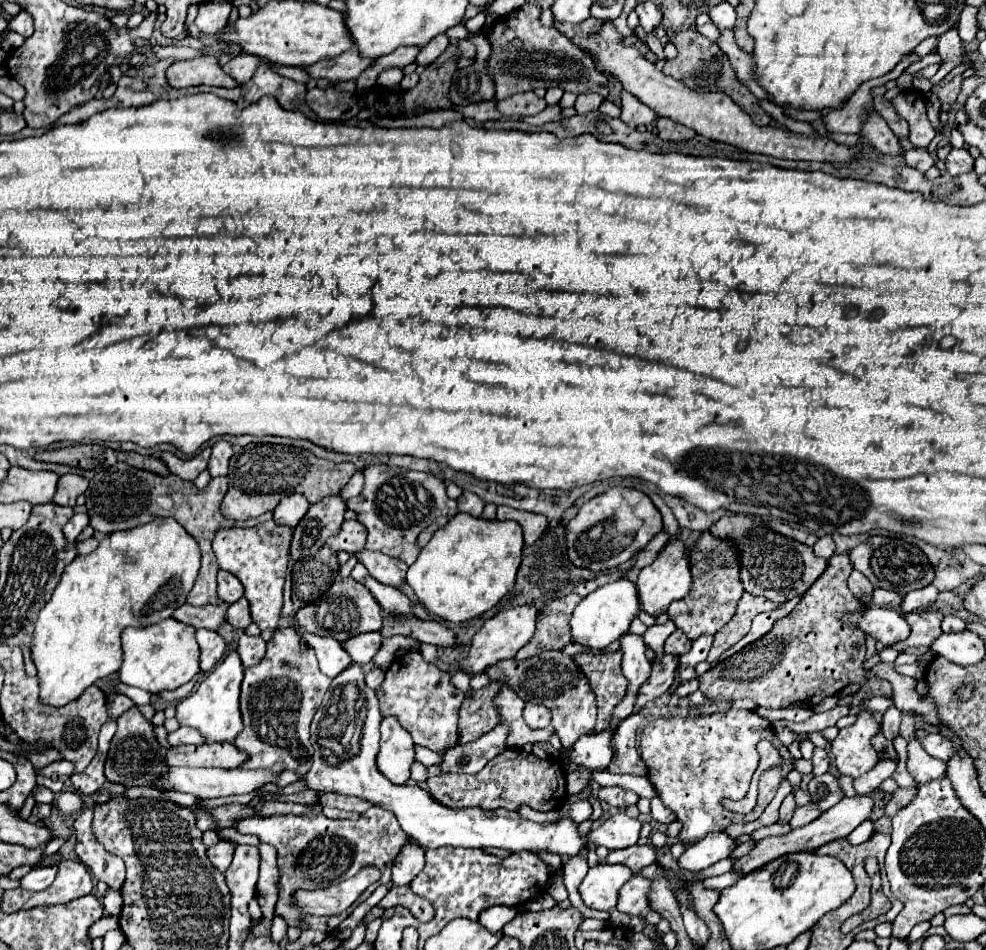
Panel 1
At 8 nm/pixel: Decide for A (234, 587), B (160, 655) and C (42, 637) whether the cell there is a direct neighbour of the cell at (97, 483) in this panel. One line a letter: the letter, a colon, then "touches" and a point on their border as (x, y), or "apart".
A: touches (216, 584)
B: apart
C: touches (185, 531)

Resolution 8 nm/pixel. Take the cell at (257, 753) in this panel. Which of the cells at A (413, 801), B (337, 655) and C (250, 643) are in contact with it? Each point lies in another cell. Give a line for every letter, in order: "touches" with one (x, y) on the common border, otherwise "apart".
A: touches (310, 725)
B: touches (315, 655)
C: touches (260, 659)

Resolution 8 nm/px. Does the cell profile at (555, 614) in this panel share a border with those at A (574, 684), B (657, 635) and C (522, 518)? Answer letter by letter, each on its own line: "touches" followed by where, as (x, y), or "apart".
A: touches (536, 655)
B: apart
C: apart

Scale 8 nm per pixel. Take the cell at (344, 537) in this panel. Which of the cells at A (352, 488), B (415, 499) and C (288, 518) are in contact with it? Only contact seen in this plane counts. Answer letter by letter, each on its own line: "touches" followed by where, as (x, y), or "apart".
A: apart
B: touches (365, 529)
C: apart

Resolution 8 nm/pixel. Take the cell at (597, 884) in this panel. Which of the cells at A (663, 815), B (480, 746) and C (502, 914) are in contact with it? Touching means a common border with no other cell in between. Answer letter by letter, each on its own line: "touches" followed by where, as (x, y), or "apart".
A: apart
B: apart
C: apart

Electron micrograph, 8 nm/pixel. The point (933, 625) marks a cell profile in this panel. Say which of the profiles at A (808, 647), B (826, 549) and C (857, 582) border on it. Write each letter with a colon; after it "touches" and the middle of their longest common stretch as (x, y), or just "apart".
A: apart
B: apart
C: apart

